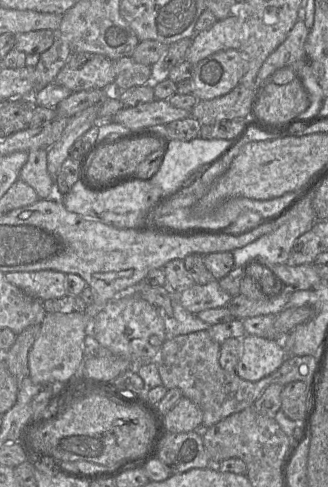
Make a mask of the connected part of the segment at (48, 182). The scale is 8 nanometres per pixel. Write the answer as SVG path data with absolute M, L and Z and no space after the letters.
M46 149L28 152L28 160L20 171L19 179L30 185L39 199L55 196L55 181L47 170Z

